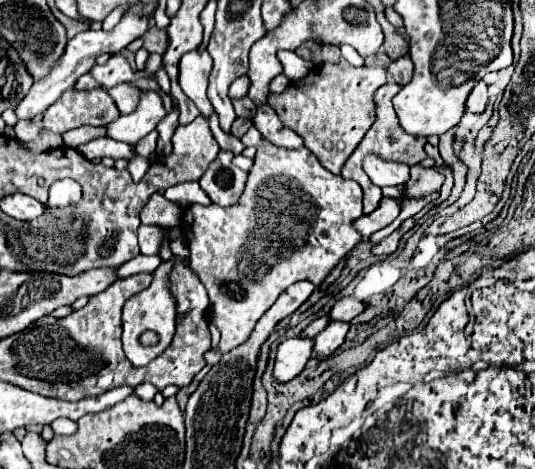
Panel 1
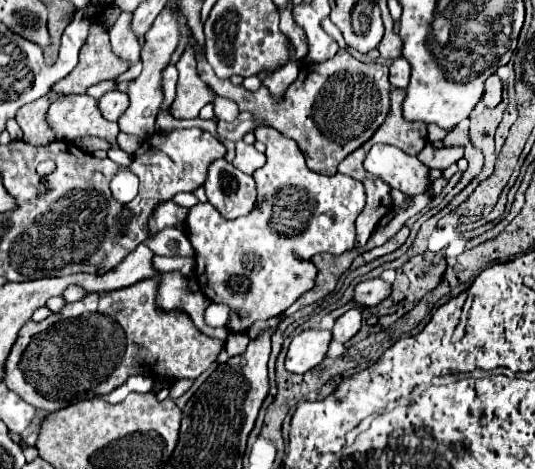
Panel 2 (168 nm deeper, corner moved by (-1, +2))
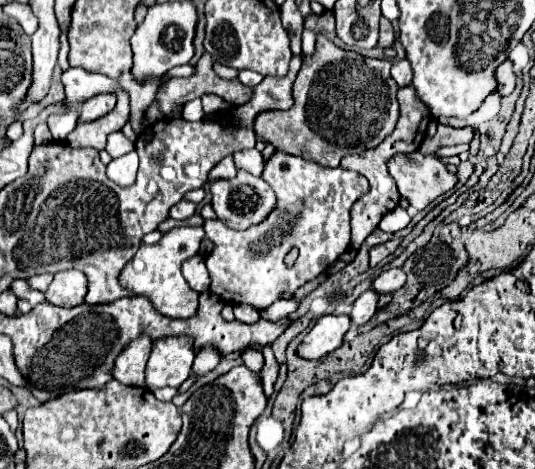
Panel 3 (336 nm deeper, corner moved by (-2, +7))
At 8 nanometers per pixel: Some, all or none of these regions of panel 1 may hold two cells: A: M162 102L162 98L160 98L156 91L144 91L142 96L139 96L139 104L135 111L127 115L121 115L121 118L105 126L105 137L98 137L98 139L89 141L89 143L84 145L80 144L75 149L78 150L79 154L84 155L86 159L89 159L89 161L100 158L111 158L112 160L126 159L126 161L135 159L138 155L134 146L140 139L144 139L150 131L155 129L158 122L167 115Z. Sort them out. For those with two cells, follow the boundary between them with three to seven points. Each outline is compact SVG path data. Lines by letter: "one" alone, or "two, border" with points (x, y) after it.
A: two, border (106, 136), (127, 142), (133, 146)

